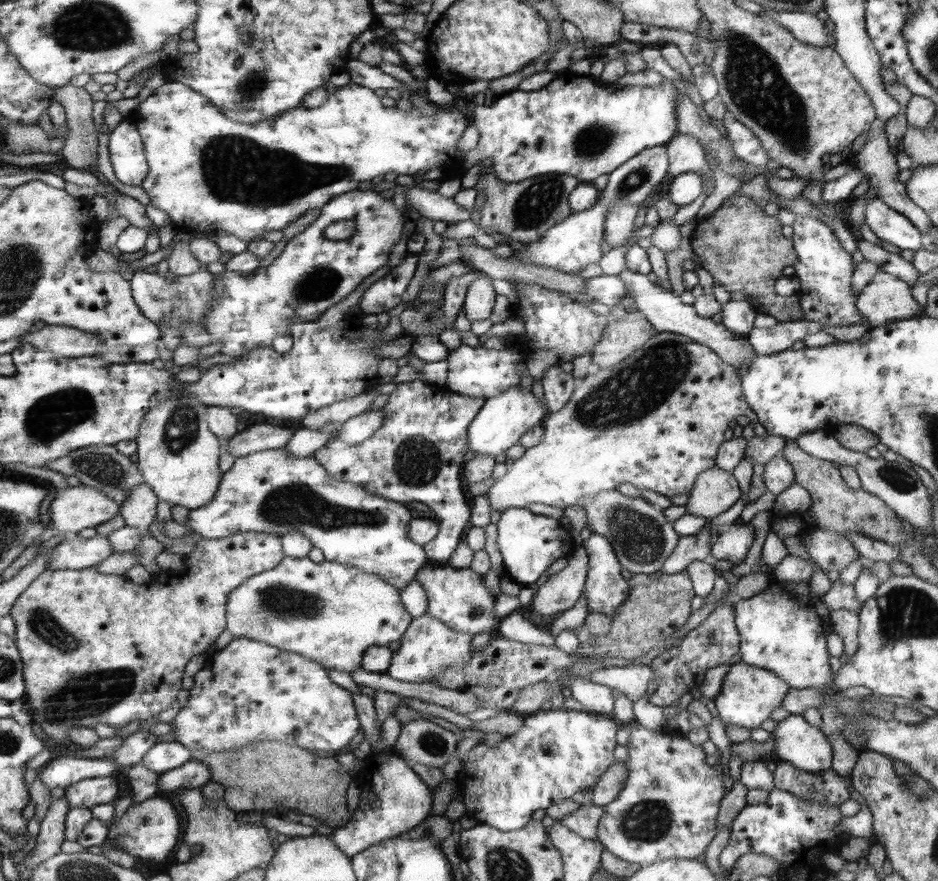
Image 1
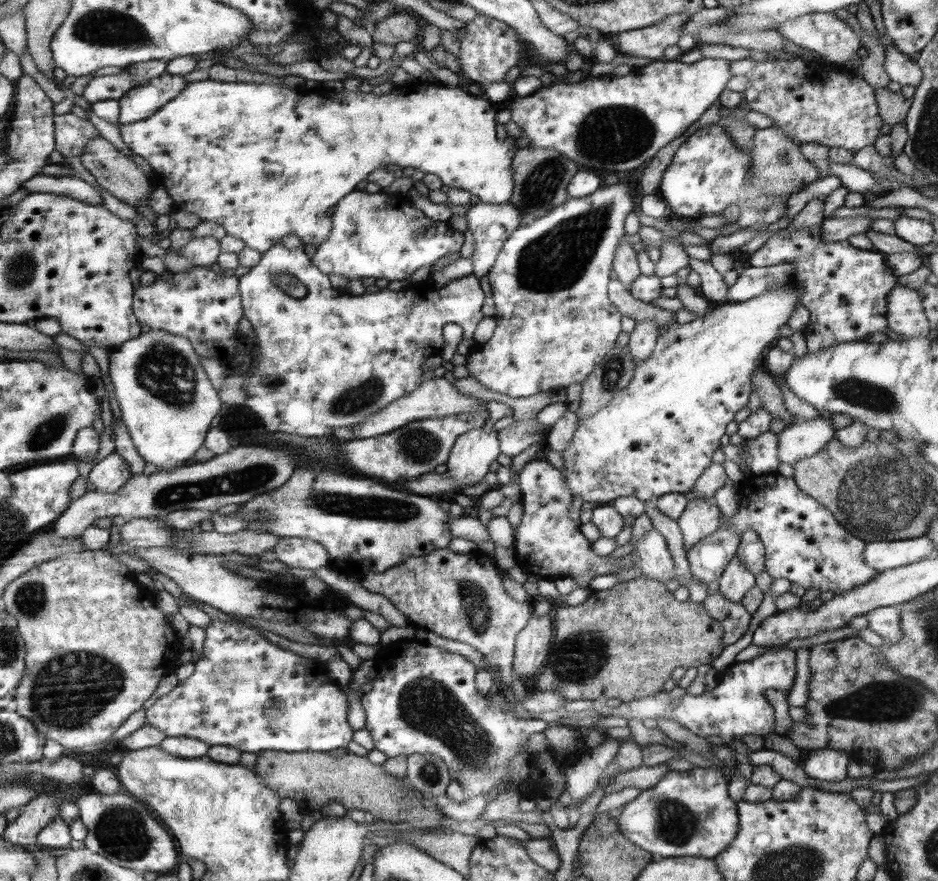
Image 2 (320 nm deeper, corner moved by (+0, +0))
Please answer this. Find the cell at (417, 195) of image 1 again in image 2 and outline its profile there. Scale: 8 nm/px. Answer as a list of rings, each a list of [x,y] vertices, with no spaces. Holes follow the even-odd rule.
[[[478,201],[475,204],[471,204],[468,213],[464,216],[468,222],[468,229],[474,237],[472,255],[474,272],[472,275],[482,278],[482,276],[488,274],[492,265],[496,262],[497,256],[500,254],[506,239],[520,227],[520,221],[522,221],[522,216],[524,216],[520,211],[519,208],[516,208],[510,202],[504,204],[486,204]]]

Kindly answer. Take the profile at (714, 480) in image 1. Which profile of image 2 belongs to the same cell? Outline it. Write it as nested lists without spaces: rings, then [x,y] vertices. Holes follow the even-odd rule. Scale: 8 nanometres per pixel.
[[[695,498],[692,502],[687,501],[686,508],[680,518],[677,518],[680,530],[683,534],[684,548],[688,551],[706,536],[710,536],[719,530],[722,525],[724,511],[711,498]]]

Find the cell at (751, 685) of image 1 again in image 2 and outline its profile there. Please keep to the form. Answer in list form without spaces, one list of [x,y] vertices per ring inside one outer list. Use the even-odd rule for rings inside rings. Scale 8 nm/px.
[[[784,646],[768,648],[766,653],[749,661],[734,662],[721,673],[718,684],[710,692],[700,696],[684,694],[680,704],[672,702],[670,693],[660,691],[648,698],[623,702],[612,714],[626,720],[673,718],[684,726],[686,733],[713,741],[724,740],[726,744],[746,734],[764,737],[770,732],[774,733],[774,708],[766,699],[765,692],[768,688],[775,688],[788,694],[788,689],[795,682],[795,650]]]

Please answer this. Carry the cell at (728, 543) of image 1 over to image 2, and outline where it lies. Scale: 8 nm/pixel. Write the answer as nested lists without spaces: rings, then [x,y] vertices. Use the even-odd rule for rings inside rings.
[[[734,555],[730,564],[724,569],[724,573],[720,575],[718,584],[720,594],[734,603],[740,603],[746,597],[746,593],[756,586],[754,575],[748,571],[742,558],[737,555]]]

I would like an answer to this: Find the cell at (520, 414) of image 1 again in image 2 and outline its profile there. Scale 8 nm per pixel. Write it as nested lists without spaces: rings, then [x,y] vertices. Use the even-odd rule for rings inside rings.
[[[483,426],[459,436],[453,444],[452,454],[445,462],[445,472],[458,486],[478,484],[488,472],[490,464],[501,453],[498,430],[484,429]]]

